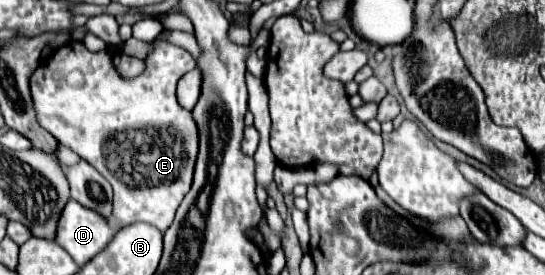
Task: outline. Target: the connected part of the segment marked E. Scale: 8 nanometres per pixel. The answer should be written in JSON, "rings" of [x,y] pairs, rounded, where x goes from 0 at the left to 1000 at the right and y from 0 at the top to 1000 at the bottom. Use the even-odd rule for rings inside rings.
{"rings":[[[292,135],[281,185],[266,215],[266,258],[255,280],[229,287],[215,265],[207,185],[163,185],[149,149],[127,149],[108,171],[90,215],[75,222],[57,273],[57,345],[68,396],[68,433],[108,520],[134,542],[145,571],[163,585],[207,680],[207,789],[229,825],[244,811],[273,811],[303,840],[336,716],[350,687],[358,585],[365,556],[365,469],[350,404],[336,396],[325,367],[325,295],[354,258],[361,222],[328,164]]]}

